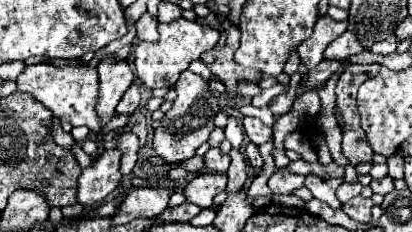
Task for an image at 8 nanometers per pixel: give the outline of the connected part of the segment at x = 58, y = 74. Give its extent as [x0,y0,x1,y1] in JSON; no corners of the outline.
[16,65,100,131]

